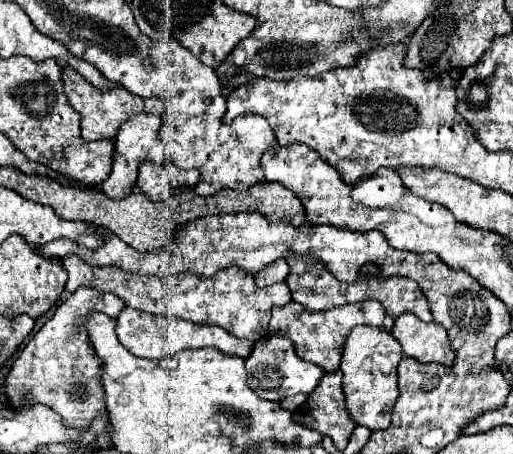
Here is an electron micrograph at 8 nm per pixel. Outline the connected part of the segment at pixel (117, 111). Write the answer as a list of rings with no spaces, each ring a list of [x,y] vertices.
[[[69,66],[63,68],[63,84],[65,84],[65,94],[69,98],[69,104],[77,112],[81,112],[81,134],[85,136],[87,142],[101,140],[101,138],[115,138],[115,134],[119,132],[119,126],[123,122],[127,122],[131,114],[137,114],[143,110],[147,110],[151,114],[163,114],[163,110],[165,110],[165,102],[161,98],[133,96],[123,86],[99,90],[87,78],[83,78],[77,70],[71,70]]]

